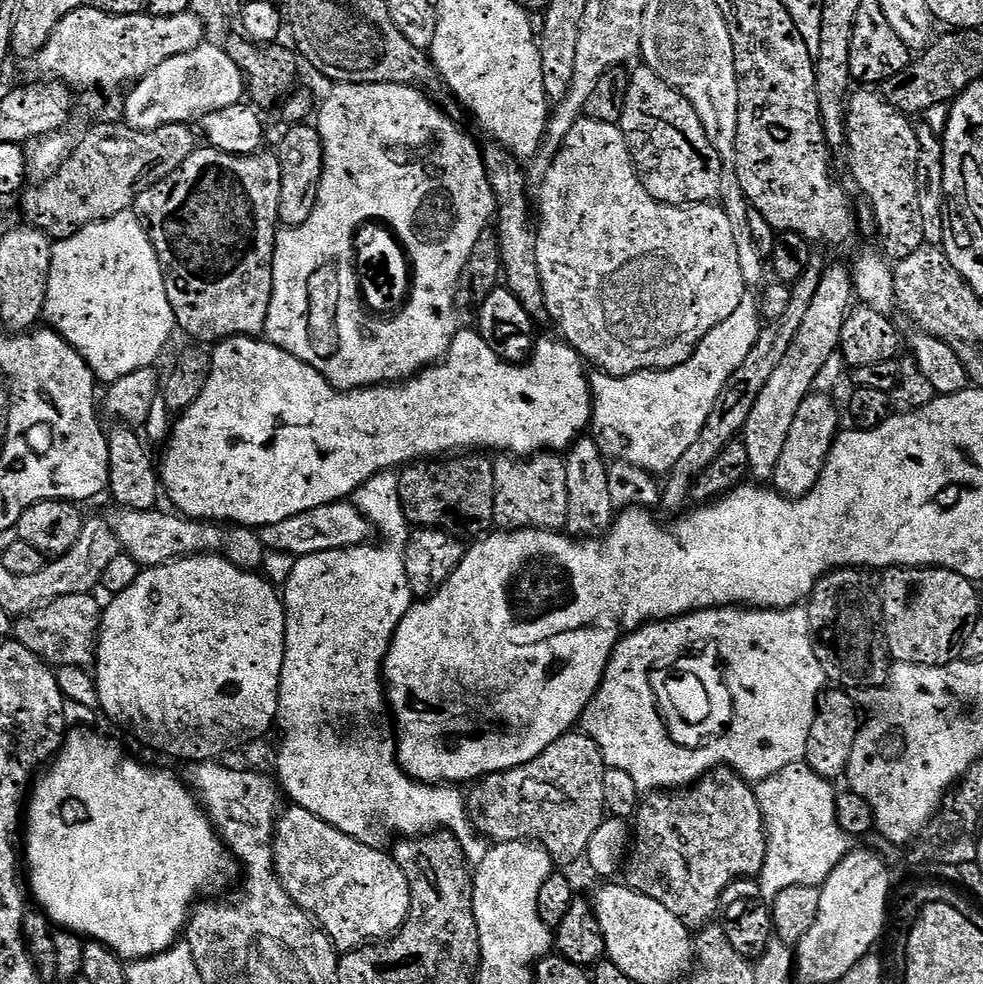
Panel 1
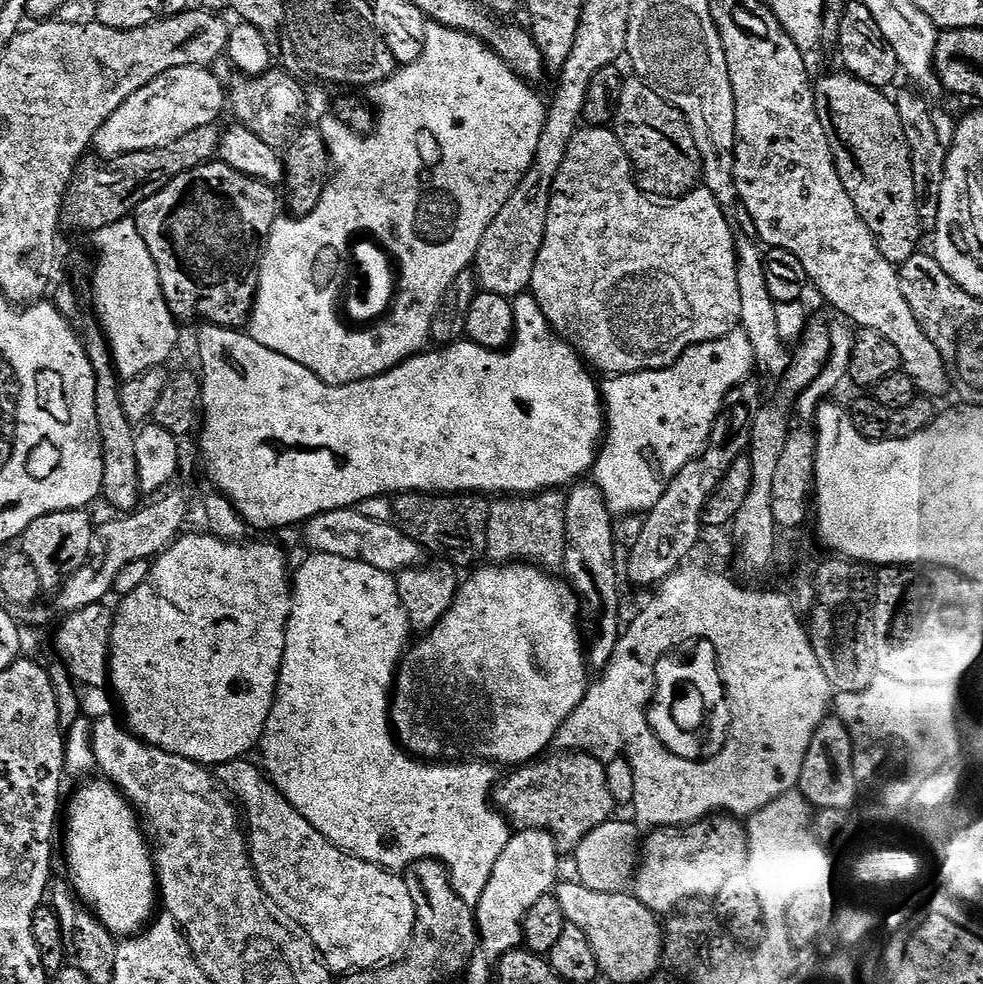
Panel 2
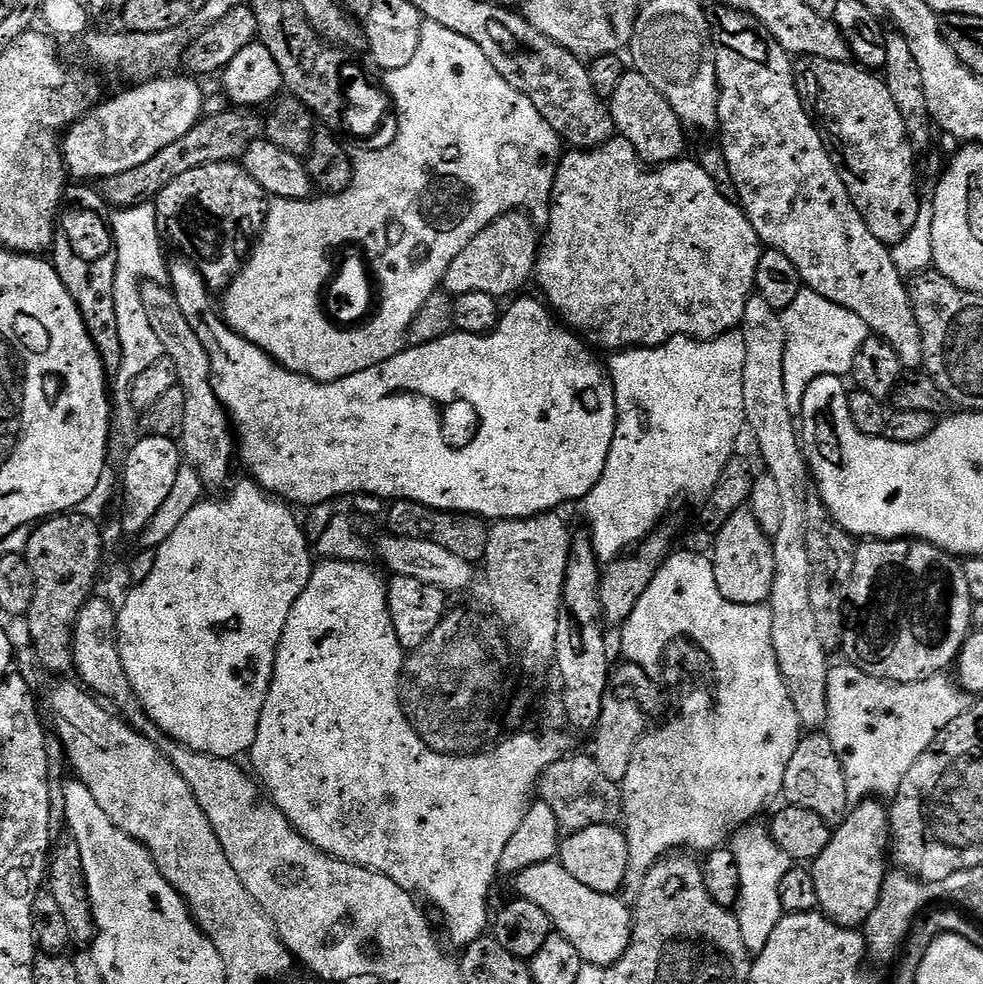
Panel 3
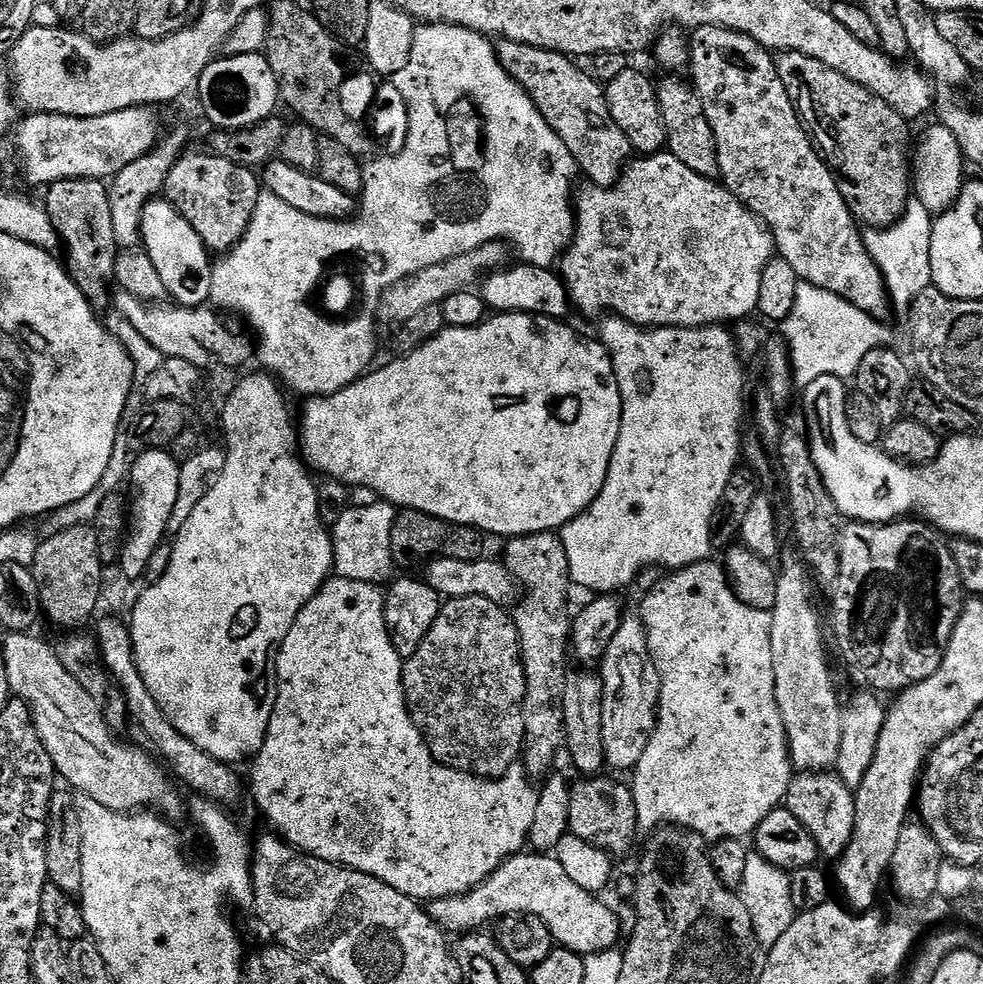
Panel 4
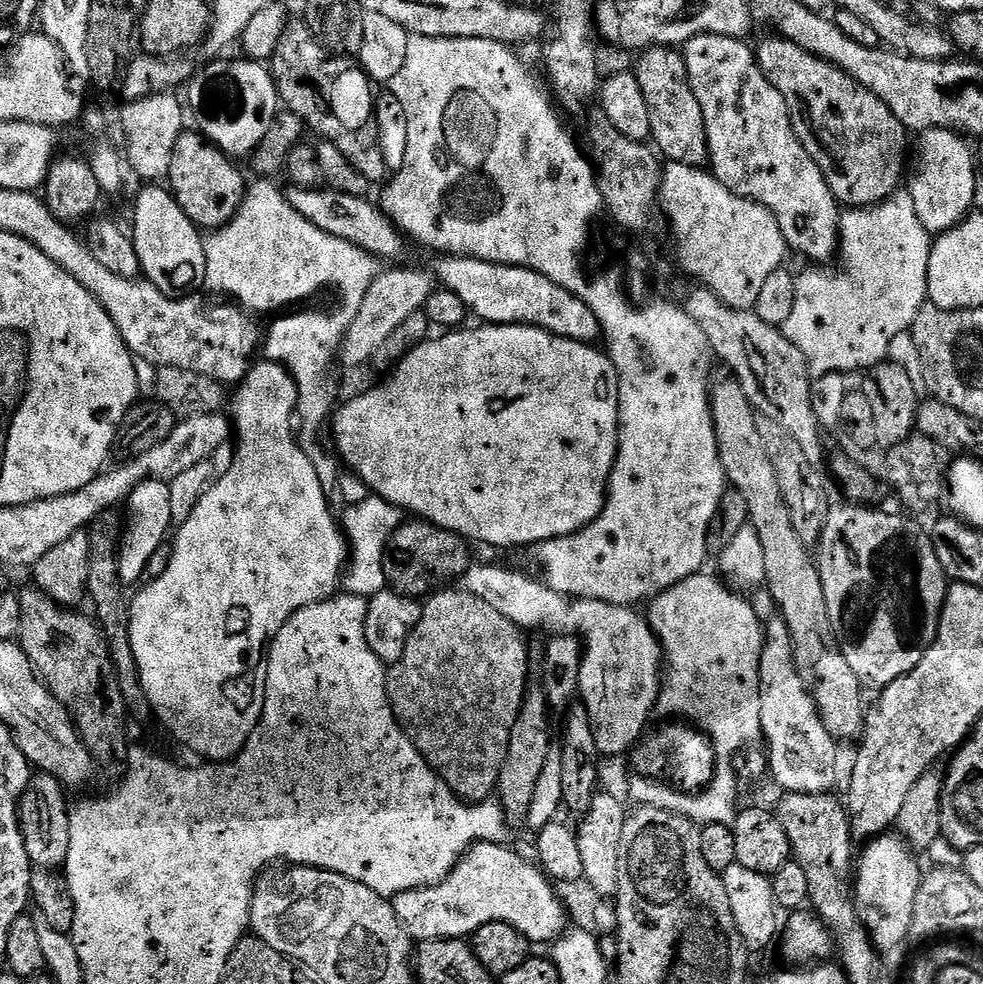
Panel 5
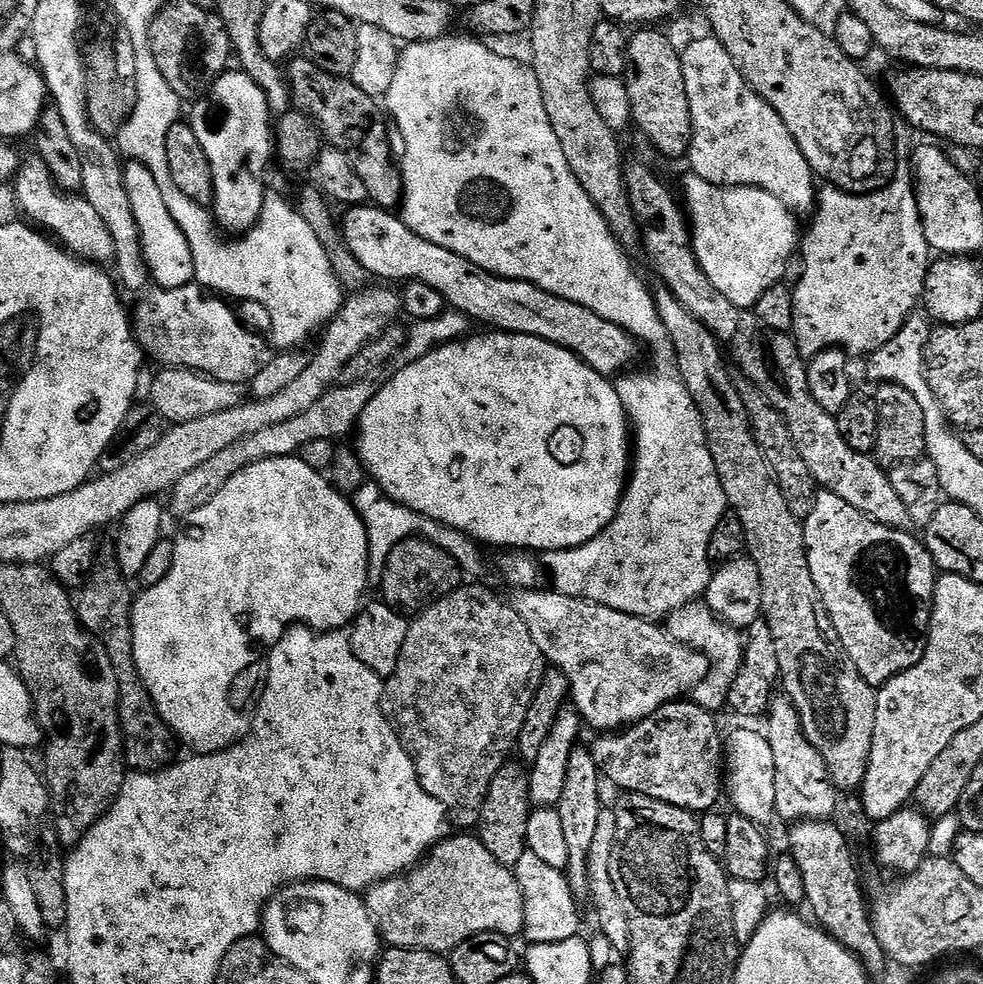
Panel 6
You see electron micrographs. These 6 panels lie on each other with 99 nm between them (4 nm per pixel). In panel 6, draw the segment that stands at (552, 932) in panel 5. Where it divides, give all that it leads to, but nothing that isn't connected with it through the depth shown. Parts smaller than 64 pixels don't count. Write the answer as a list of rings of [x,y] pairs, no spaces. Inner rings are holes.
[[[453,835],[432,848],[426,859],[415,868],[367,890],[368,913],[375,920],[385,945],[448,954],[462,941],[480,932],[499,932],[505,938],[520,936],[524,932],[524,898],[515,875],[505,865],[498,863],[475,835],[456,835],[460,836]]]

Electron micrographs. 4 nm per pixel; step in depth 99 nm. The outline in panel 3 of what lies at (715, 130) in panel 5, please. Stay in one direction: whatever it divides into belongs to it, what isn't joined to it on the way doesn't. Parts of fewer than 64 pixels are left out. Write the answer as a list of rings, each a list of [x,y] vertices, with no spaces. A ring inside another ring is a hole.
[[[716,8],[711,9],[710,16],[712,53],[716,56],[716,73],[720,83],[718,137],[724,149],[726,166],[730,166],[730,178],[734,178],[739,207],[761,241],[769,249],[786,254],[786,258],[794,262],[801,281],[811,291],[850,310],[850,314],[858,314],[858,318],[866,322],[869,333],[885,340],[894,354],[898,354],[901,369],[919,369],[924,363],[922,334],[914,318],[909,285],[896,269],[889,245],[874,238],[874,234],[870,234],[870,226],[862,222],[862,214],[858,214],[842,182],[840,169],[832,161],[832,153],[820,135],[813,113],[804,109],[806,100],[796,89],[793,57],[747,11]]]

